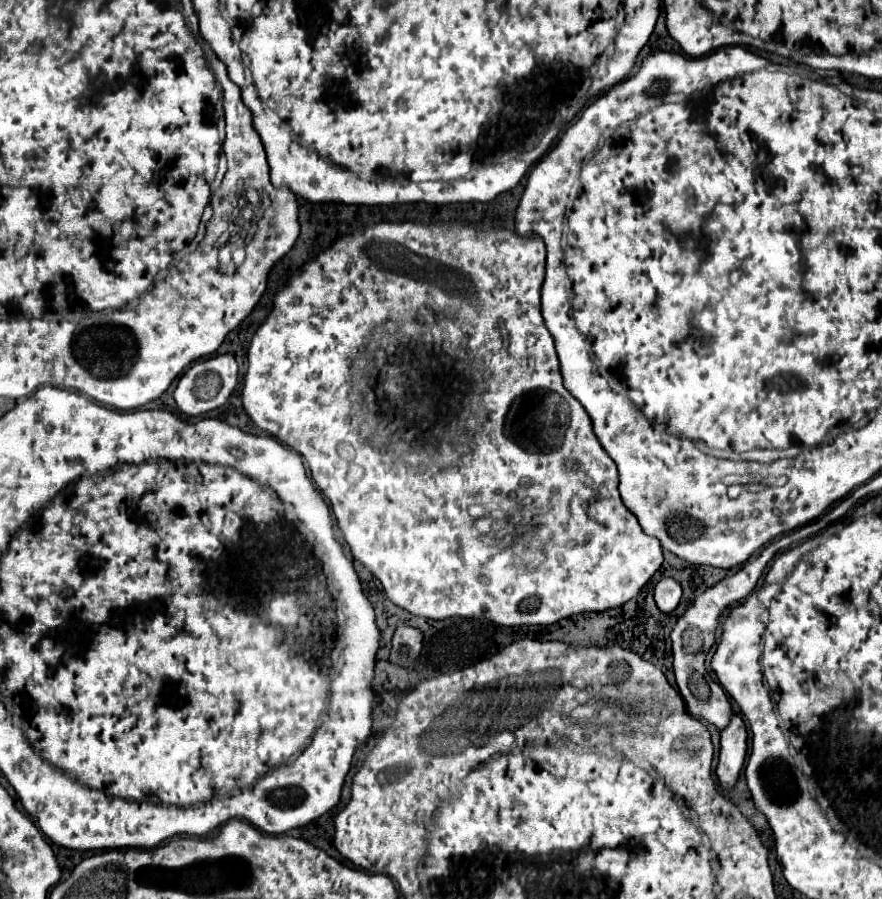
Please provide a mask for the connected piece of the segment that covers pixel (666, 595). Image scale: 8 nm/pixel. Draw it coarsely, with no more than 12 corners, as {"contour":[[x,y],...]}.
{"contour":[[673,578],[655,586],[661,612],[671,612],[681,600],[681,586]]}

